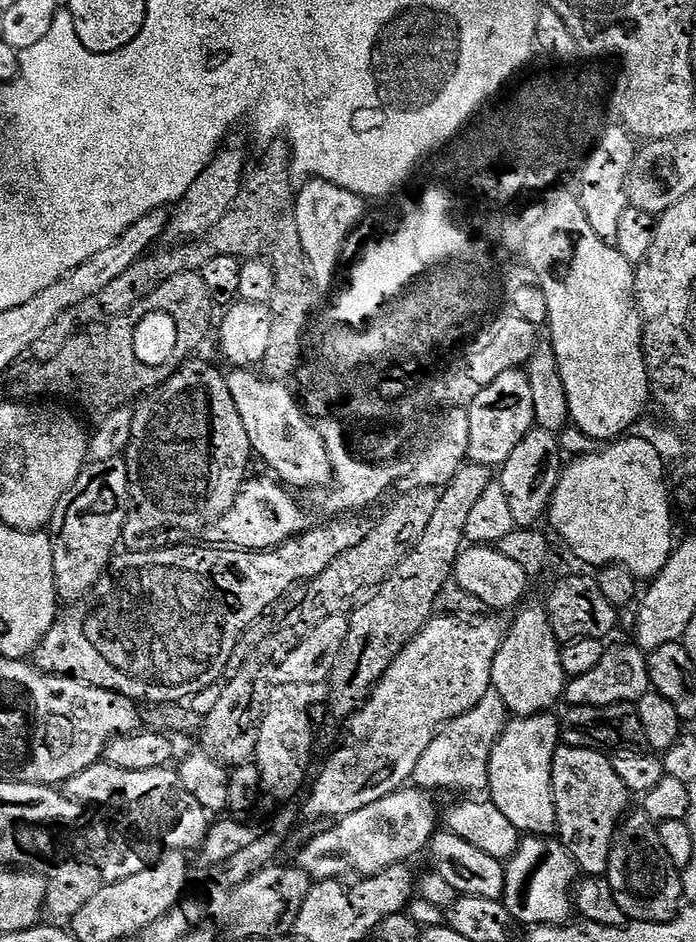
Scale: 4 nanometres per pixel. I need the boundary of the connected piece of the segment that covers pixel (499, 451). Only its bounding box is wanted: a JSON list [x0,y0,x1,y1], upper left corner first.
[467,370,536,466]

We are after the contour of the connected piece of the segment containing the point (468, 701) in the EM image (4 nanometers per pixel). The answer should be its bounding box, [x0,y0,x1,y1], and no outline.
[304,615,506,820]

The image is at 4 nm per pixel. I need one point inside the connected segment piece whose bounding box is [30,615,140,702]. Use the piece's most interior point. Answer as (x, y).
(66, 650)

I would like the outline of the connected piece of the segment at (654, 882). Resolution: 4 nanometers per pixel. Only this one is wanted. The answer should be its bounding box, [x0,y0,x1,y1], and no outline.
[606,810,676,922]

